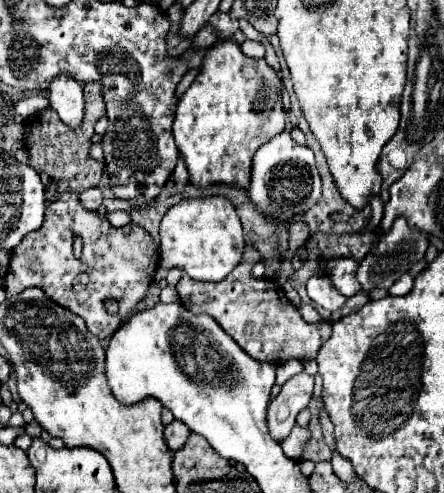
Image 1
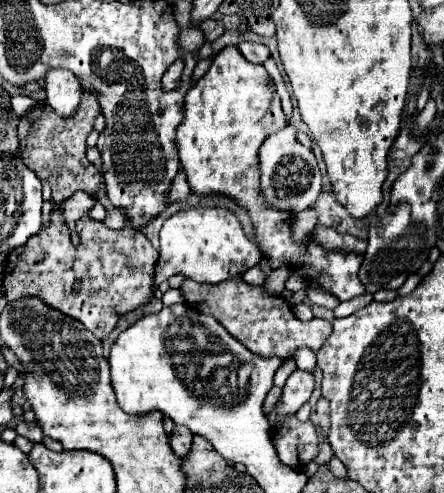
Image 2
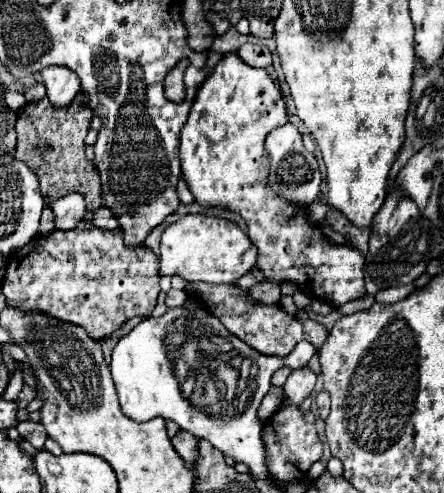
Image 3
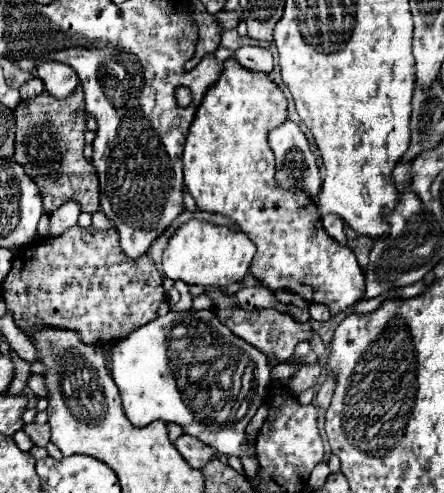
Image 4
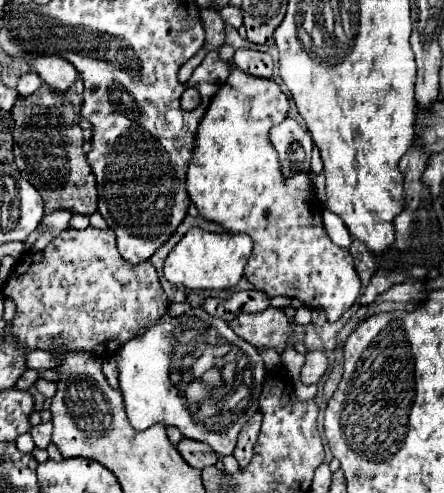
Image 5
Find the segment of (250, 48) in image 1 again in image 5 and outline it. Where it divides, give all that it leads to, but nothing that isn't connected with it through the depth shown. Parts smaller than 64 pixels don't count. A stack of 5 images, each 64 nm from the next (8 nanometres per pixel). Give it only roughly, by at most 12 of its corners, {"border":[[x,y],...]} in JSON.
{"border":[[240,48],[234,64],[252,76],[272,76],[272,56]]}

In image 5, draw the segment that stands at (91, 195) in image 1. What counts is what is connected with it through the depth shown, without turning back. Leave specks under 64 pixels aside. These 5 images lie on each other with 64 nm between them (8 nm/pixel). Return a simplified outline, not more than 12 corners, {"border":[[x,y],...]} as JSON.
{"border":[[72,210],[46,214],[34,234],[32,250],[44,250],[50,240],[64,232]]}

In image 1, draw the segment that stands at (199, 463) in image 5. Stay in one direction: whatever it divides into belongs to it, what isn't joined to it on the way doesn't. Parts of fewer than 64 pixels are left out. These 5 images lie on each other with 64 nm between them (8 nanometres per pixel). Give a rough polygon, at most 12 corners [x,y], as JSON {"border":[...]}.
{"border":[[180,420],[164,426],[164,440],[170,450],[178,450],[190,434]]}

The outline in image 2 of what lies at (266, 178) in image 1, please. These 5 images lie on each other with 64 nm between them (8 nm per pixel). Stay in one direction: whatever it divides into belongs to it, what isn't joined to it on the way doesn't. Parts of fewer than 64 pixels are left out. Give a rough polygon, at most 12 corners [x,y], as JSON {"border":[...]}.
{"border":[[290,124],[264,140],[260,196],[296,216],[322,188]]}

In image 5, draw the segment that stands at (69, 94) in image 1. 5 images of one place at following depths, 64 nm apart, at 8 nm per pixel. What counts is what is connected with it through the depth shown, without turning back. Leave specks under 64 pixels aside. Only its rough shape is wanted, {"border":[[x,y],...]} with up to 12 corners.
{"border":[[58,56],[32,60],[34,72],[54,92],[66,92],[76,68]]}

